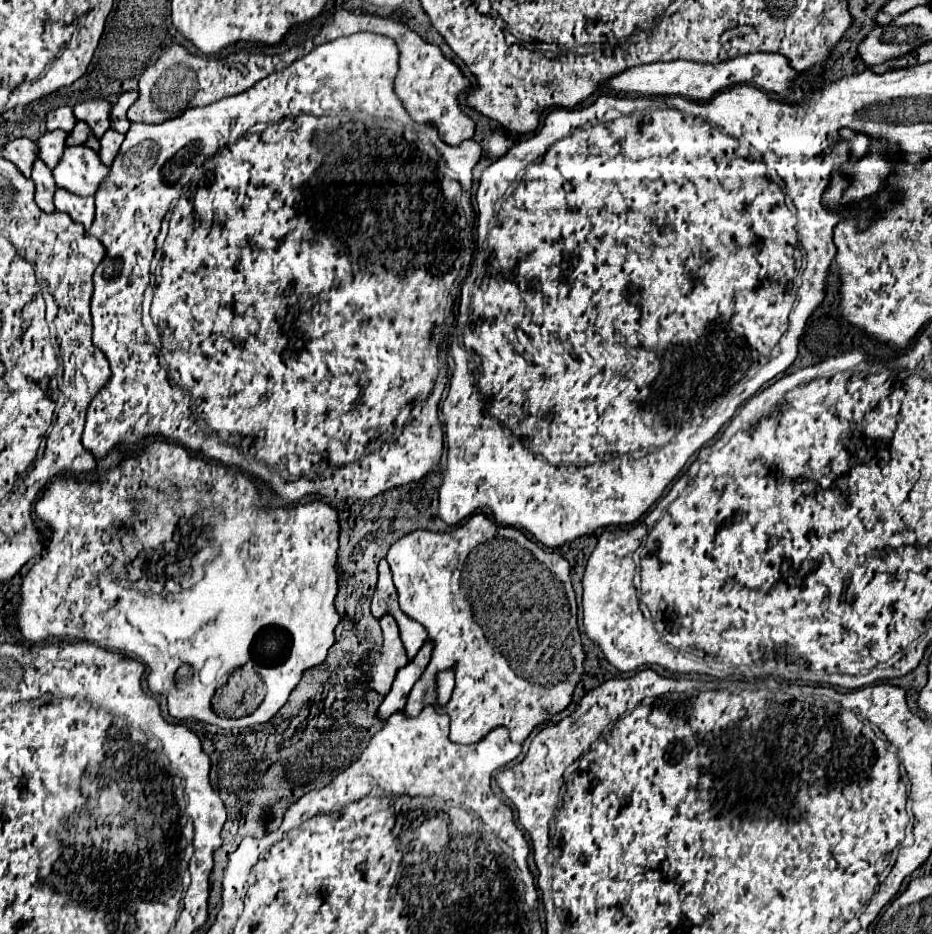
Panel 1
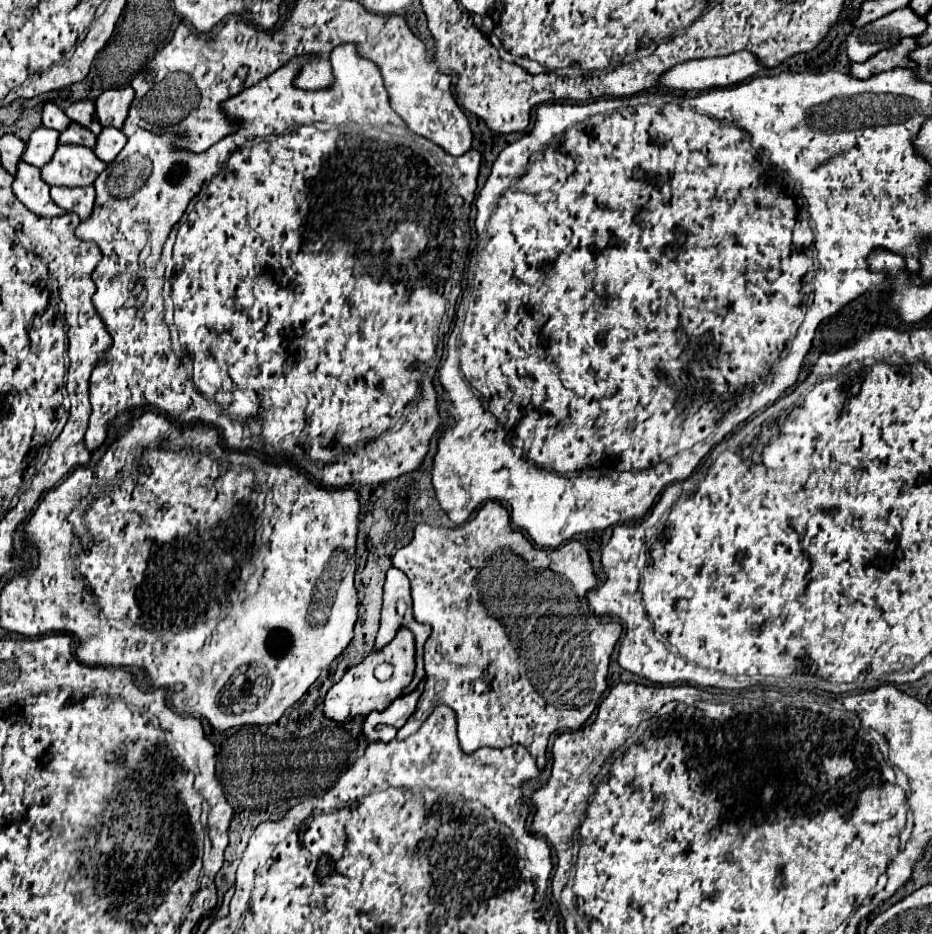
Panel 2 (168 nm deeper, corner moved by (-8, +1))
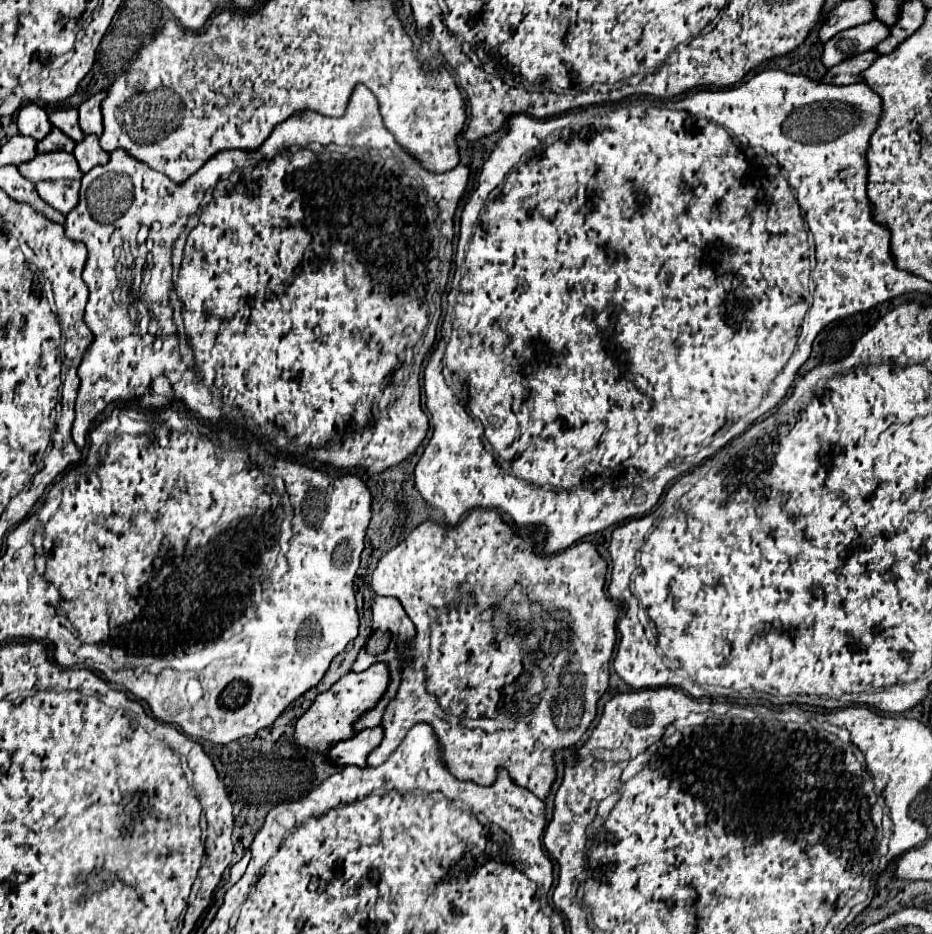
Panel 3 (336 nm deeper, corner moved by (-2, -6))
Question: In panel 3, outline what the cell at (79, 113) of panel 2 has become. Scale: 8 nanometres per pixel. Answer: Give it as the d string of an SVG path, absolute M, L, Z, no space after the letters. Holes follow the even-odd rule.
M67 108L67 110L57 110L53 112L51 116L51 124L55 128L59 128L61 132L69 134L69 138L73 138L75 142L81 142L85 138L85 134L81 132L79 128L79 122L77 122L77 110L75 108Z

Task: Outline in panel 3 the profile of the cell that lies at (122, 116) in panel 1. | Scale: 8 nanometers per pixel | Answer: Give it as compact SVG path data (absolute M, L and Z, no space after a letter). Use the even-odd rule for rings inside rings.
M105 92L91 96L87 102L79 106L79 126L85 134L103 134L103 116L101 116L101 102L105 100Z

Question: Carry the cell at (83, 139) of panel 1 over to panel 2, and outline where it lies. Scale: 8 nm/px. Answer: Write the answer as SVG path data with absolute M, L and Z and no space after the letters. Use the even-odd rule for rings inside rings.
M71 123L61 135L59 143L69 143L69 145L85 145L85 147L95 147L95 135L87 131L85 127L79 127L79 123Z

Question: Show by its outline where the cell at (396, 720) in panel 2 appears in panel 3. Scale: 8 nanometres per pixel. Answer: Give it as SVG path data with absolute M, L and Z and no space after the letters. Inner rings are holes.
M383 726L365 728L353 738L335 744L329 750L329 760L333 764L343 764L343 766L347 764L367 766L367 756L381 744L381 740L383 740Z

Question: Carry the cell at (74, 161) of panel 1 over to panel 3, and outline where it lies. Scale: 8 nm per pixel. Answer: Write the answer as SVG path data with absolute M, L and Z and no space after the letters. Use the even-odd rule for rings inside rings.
M69 152L39 154L31 162L25 162L23 166L19 166L19 172L33 184L39 184L45 180L55 182L55 180L81 180L83 178L83 172L75 156Z

